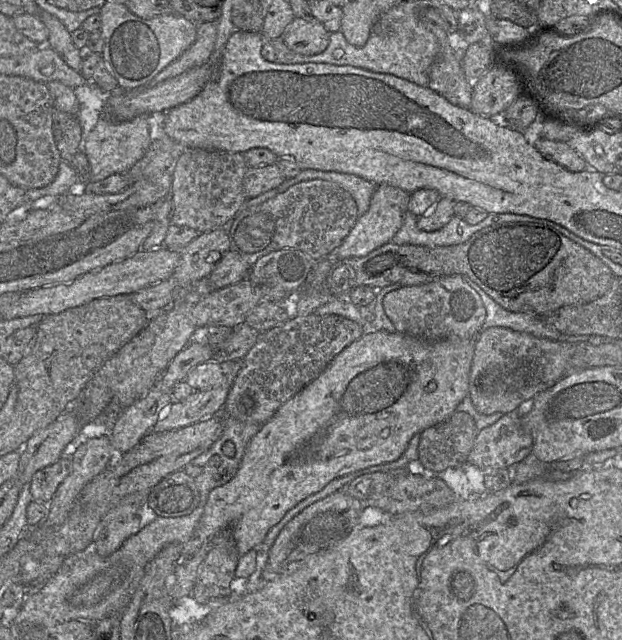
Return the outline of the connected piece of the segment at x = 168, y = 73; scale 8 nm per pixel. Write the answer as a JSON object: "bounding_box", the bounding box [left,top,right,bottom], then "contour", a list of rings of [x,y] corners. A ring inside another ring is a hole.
{"bounding_box":[149,22,217,86],"contour":[[[217,22],[197,25],[196,39],[174,62],[165,67],[151,81],[149,86],[156,86],[176,77],[189,69],[208,63],[214,50],[217,37]]]}

